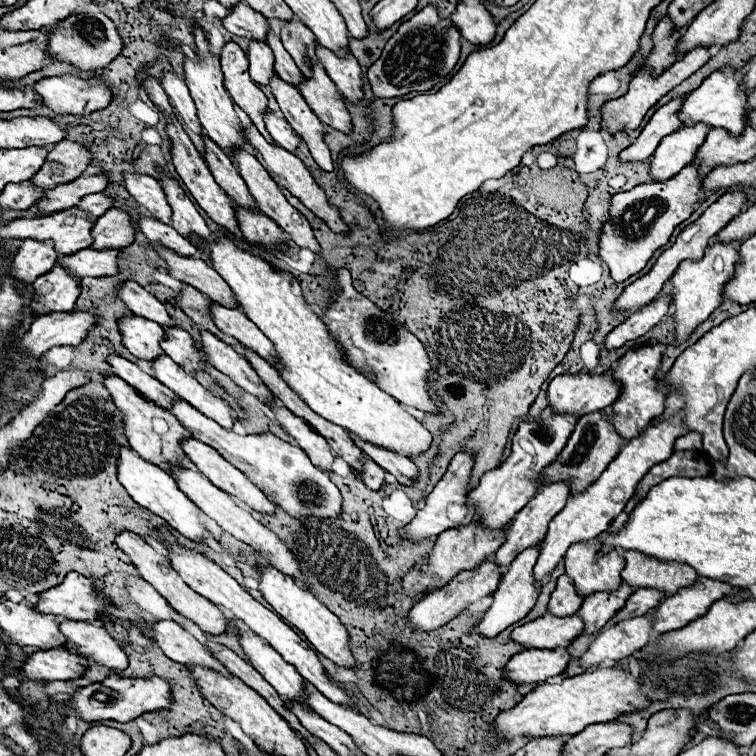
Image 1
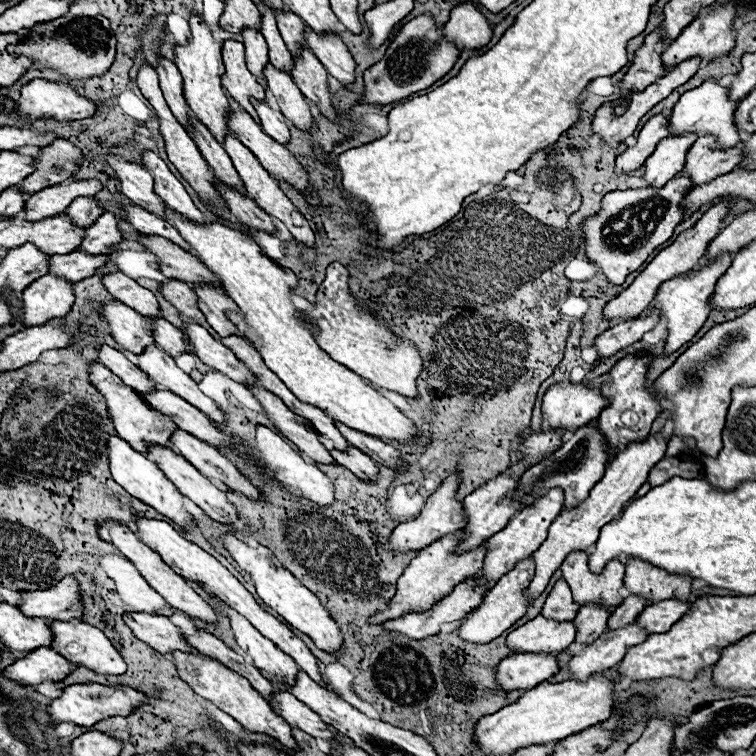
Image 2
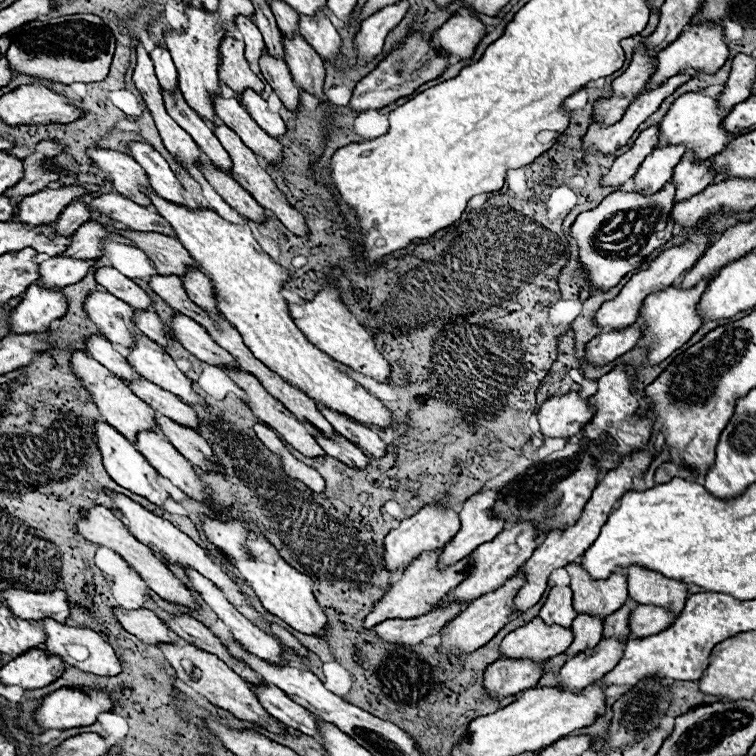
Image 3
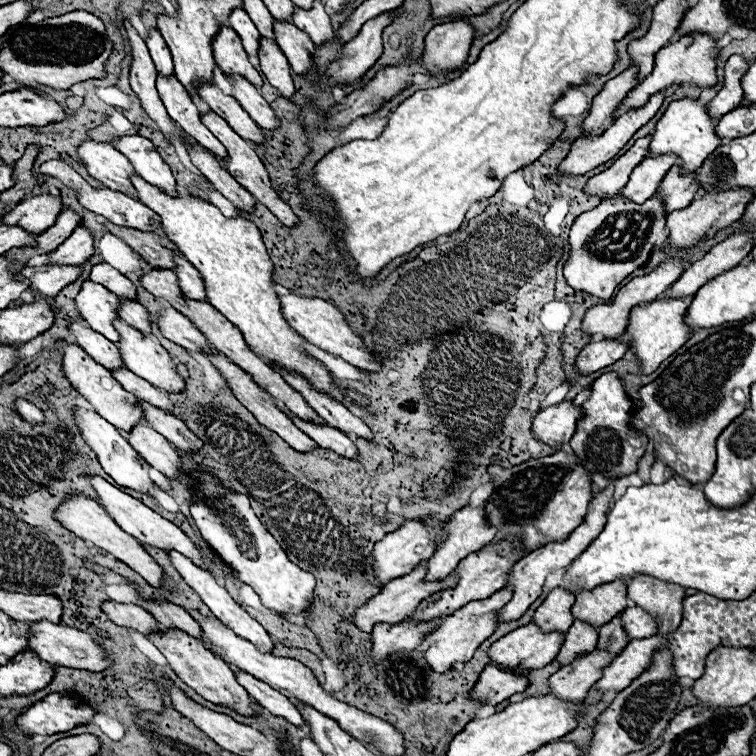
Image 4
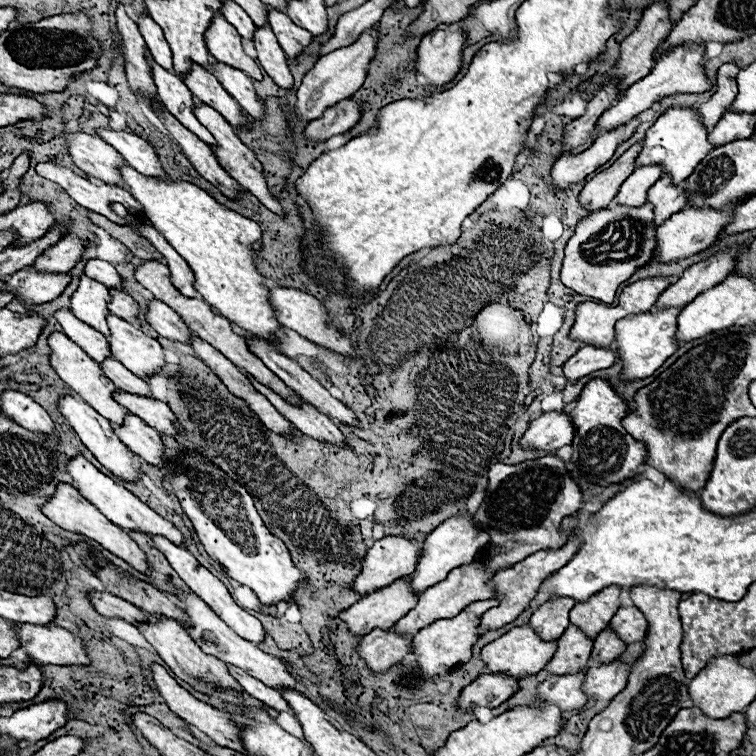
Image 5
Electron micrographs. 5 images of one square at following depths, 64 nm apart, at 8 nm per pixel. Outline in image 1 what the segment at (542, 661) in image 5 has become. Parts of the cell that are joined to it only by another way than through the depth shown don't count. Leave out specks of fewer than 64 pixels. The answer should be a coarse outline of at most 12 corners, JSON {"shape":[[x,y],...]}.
{"shape":[[578,614],[540,616],[510,636],[532,650],[566,648],[584,630]]}

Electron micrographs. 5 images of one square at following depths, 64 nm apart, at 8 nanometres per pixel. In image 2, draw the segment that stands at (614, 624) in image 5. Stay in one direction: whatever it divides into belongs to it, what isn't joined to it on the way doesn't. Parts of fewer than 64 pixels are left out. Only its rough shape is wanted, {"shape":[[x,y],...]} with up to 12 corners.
{"shape":[[690,602],[646,606],[636,624],[646,634],[666,632]]}

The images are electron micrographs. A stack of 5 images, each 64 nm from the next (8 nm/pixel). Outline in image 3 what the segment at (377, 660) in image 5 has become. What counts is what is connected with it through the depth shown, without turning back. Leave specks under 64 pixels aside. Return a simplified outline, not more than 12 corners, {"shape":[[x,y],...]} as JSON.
{"shape":[[464,604],[374,626],[382,642],[420,644],[438,634]]}

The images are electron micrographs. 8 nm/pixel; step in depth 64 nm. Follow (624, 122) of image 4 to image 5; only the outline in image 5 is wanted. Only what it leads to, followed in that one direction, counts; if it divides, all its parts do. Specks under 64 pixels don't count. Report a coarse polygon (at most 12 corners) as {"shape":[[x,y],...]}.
{"shape":[[638,118],[552,164],[552,186],[582,182],[630,138]]}

